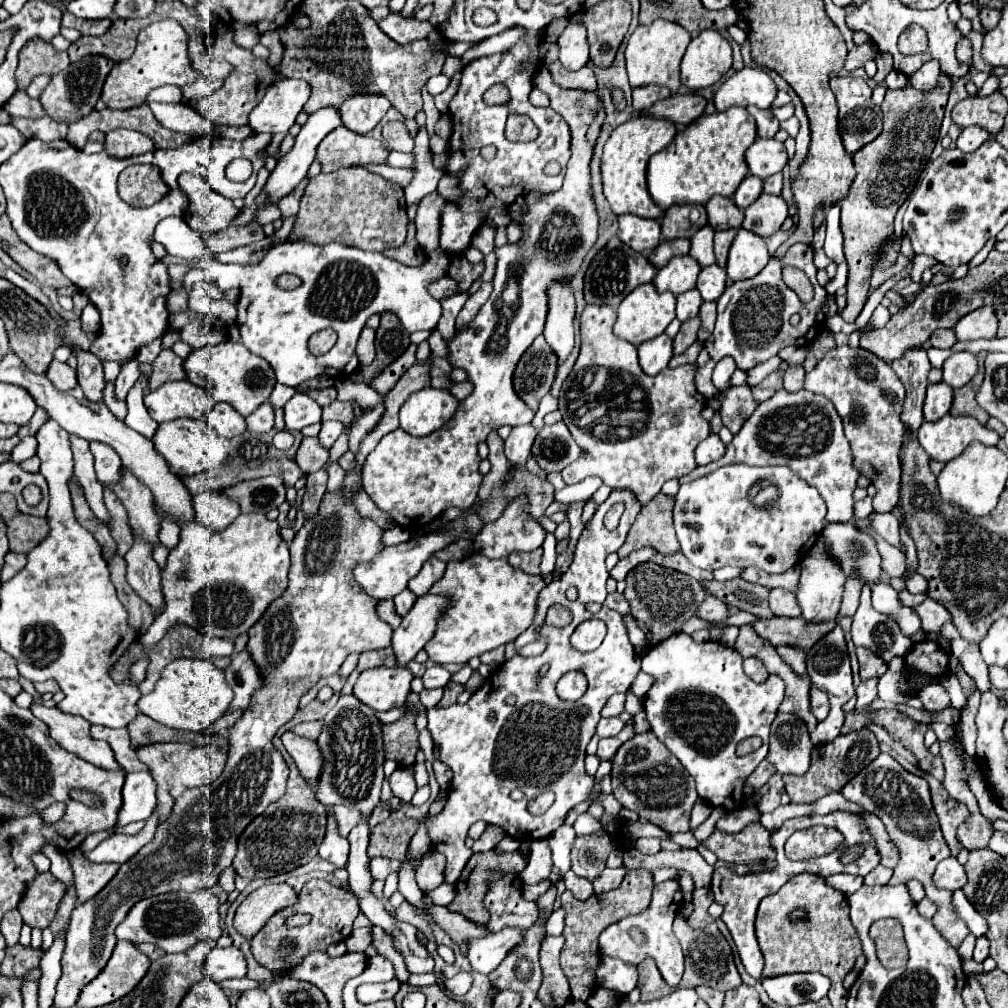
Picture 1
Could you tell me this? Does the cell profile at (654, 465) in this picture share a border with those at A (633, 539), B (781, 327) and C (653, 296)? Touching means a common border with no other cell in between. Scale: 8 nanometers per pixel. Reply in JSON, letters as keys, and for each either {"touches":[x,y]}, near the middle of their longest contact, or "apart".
{"A":{"touches":[651,499]},"B":{"touches":[696,387]},"C":{"touches":[617,335]}}

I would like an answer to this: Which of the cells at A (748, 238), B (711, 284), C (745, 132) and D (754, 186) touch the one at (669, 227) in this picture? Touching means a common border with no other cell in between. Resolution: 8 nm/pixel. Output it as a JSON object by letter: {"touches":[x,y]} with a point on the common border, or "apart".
{"A":"apart","B":"apart","C":{"touches":[678,204]},"D":"apart"}

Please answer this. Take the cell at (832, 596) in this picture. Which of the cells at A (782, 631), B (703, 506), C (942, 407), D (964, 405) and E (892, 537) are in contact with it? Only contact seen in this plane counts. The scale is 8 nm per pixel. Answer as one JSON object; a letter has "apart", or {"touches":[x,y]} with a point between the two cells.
{"A":{"touches":[817,621]},"B":{"touches":[809,551]},"C":"apart","D":"apart","E":"apart"}

